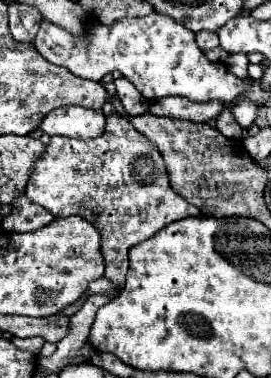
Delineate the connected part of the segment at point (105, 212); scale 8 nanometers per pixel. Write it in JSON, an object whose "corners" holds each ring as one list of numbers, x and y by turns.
{"corners":[[110,114,106,118,106,130,98,138,78,140,65,136,52,136,44,154,34,164,34,170,26,186,26,196,34,204,44,206,54,218,84,216,90,224,94,224,94,228,100,232,100,238,102,238,102,256,106,262,104,276,114,284,116,292,124,288,122,284,128,270,128,250,132,246,148,240,158,230,162,230,164,226,176,220,200,216,200,210,196,206,188,204,182,196,178,196,172,190,164,160,158,148,150,140,146,140,146,136,142,136,132,124,128,124,124,116,118,116,118,114]]}

